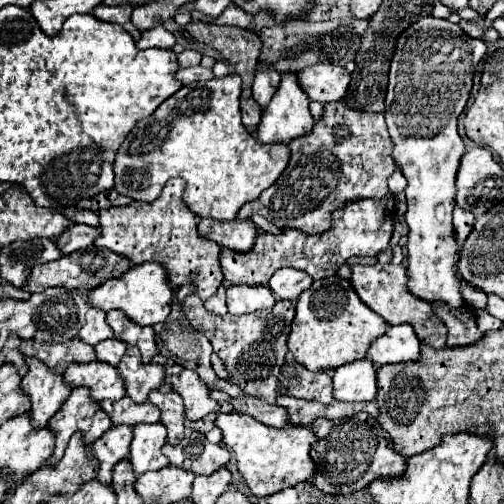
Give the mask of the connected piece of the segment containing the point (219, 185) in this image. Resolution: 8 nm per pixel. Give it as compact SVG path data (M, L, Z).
M227 75L223 79L197 81L181 87L173 97L165 99L153 115L135 123L127 139L117 149L117 157L113 163L115 171L115 191L119 195L127 195L135 201L153 201L163 191L163 185L171 177L181 177L185 181L183 201L185 205L199 217L211 217L217 221L231 221L237 217L239 209L255 201L267 187L271 187L283 169L289 163L289 147L281 143L261 145L255 135L247 133L241 123L239 109L241 95L241 77Z

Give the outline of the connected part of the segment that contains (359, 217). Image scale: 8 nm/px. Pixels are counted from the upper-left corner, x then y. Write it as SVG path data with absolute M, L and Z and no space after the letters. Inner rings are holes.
M387 193L387 197L381 199L347 201L343 209L335 211L335 223L331 229L321 235L305 235L299 229L283 229L279 235L261 233L249 253L235 253L229 249L221 251L223 277L231 285L267 285L271 275L281 267L305 271L313 279L331 277L349 257L377 257L389 245L393 233L393 211L395 195Z

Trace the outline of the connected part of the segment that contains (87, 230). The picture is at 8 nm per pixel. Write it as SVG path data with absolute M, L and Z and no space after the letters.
M71 225L69 229L65 229L65 233L57 239L57 247L61 249L63 255L69 255L77 249L85 249L93 243L93 239L97 237L99 229L97 227L89 227L89 225Z

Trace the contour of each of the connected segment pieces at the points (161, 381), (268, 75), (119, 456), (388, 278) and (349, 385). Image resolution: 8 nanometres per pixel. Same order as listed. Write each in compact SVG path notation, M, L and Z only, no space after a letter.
M129 347L127 353L123 355L117 371L123 377L127 395L131 397L133 403L145 403L149 391L157 389L161 393L169 393L171 387L165 383L165 373L161 365L153 363L143 363L141 353L137 347Z
M267 67L267 69L257 69L255 81L253 81L253 99L257 101L259 107L265 109L265 107L269 105L269 101L273 99L275 91L277 91L277 87L279 87L279 81L281 81L279 73L273 71L271 67Z
M125 425L121 427L111 427L101 439L97 439L91 445L91 455L99 463L97 471L97 481L103 485L111 485L111 475L113 467L129 457L129 445L133 439L133 431Z
M373 263L373 265L351 265L351 285L359 299L373 309L377 315L381 315L389 325L401 325L409 323L419 341L425 345L431 345L433 349L443 349L447 341L447 327L437 319L437 315L431 309L431 303L417 299L407 291L407 271L403 265L393 263Z
M369 359L341 365L333 371L333 397L337 401L373 401L377 395L377 369Z

